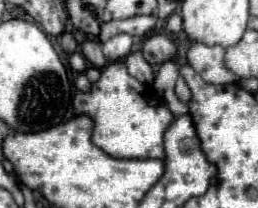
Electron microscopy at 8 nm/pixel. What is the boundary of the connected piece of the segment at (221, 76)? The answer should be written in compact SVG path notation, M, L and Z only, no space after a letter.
M195 42L187 52L187 62L199 72L209 84L235 84L237 76L225 68L225 48L223 46L205 46Z

